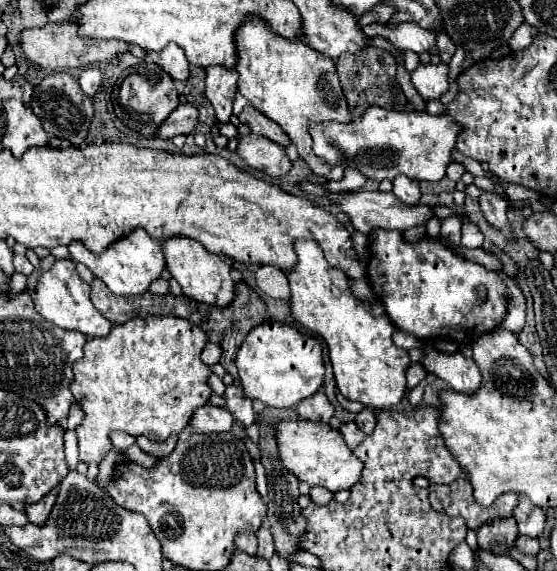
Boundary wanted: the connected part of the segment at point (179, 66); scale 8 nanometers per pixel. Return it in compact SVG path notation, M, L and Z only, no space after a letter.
M169 43L163 51L147 52L138 45L129 44L128 52L132 55L144 58L151 63L157 63L163 67L175 81L185 81L189 75L189 61L185 59L185 53L175 43Z

